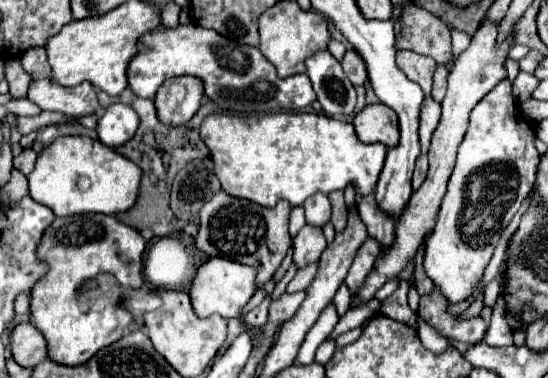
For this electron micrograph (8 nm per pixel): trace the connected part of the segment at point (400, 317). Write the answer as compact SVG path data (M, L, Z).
M399 280L399 286L397 290L383 300L383 306L381 306L381 314L397 320L397 322L407 322L407 326L411 328L419 328L419 322L417 322L417 314L409 308L407 304L407 292L409 292L409 284L405 280Z

